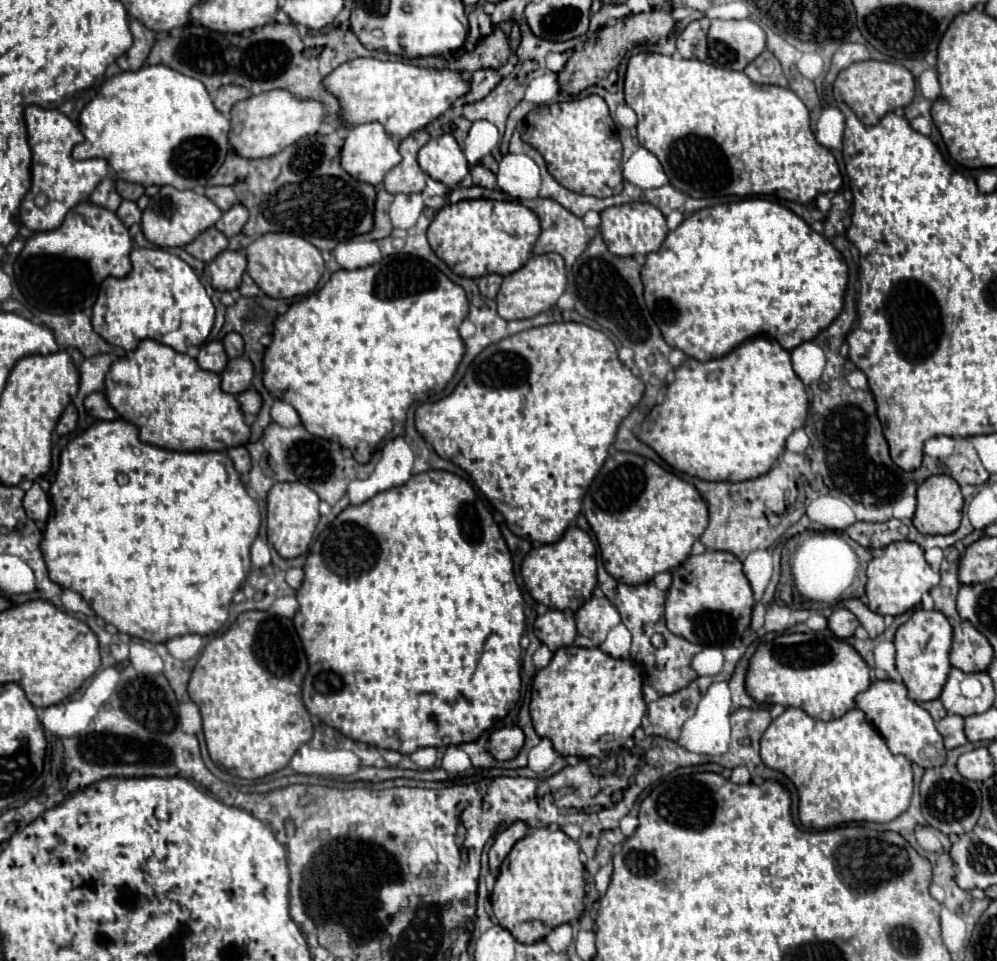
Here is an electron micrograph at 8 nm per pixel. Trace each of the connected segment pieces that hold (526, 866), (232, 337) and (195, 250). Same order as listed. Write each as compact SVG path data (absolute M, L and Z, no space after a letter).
M535 829L531 835L519 839L511 853L505 857L503 865L501 865L501 873L495 881L495 889L491 893L491 905L493 905L493 913L499 921L499 925L503 925L519 943L535 943L547 937L547 933L551 933L551 929L563 925L563 923L571 923L577 921L583 911L583 899L585 899L585 879L583 879L583 863L579 859L579 843L569 839L561 829Z
M239 333L225 335L223 347L225 347L225 351L227 351L229 357L241 357L243 355L243 339L239 337Z
M211 227L211 229L203 231L195 241L191 241L191 243L185 247L185 251L187 251L189 255L193 255L195 259L203 261L203 263L209 263L209 261L213 261L221 251L227 249L227 243L229 243L229 239L227 239L223 233L219 233L215 227Z

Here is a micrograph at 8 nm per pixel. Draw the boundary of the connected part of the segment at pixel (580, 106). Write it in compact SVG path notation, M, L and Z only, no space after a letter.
M589 95L585 99L535 107L521 123L521 139L545 157L549 173L563 187L593 197L611 197L623 191L623 149L603 97Z

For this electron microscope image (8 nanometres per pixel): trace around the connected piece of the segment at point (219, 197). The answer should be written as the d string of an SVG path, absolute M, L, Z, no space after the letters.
M207 187L205 189L205 195L221 209L221 211L227 211L231 209L235 203L237 203L237 195L231 187Z

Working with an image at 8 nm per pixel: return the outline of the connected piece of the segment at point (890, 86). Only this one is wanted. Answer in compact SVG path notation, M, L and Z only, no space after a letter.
M867 59L867 61L851 63L847 69L843 69L837 75L833 83L833 95L835 99L845 101L865 125L877 125L885 113L895 111L897 107L905 107L913 101L915 77L907 67L899 63Z

